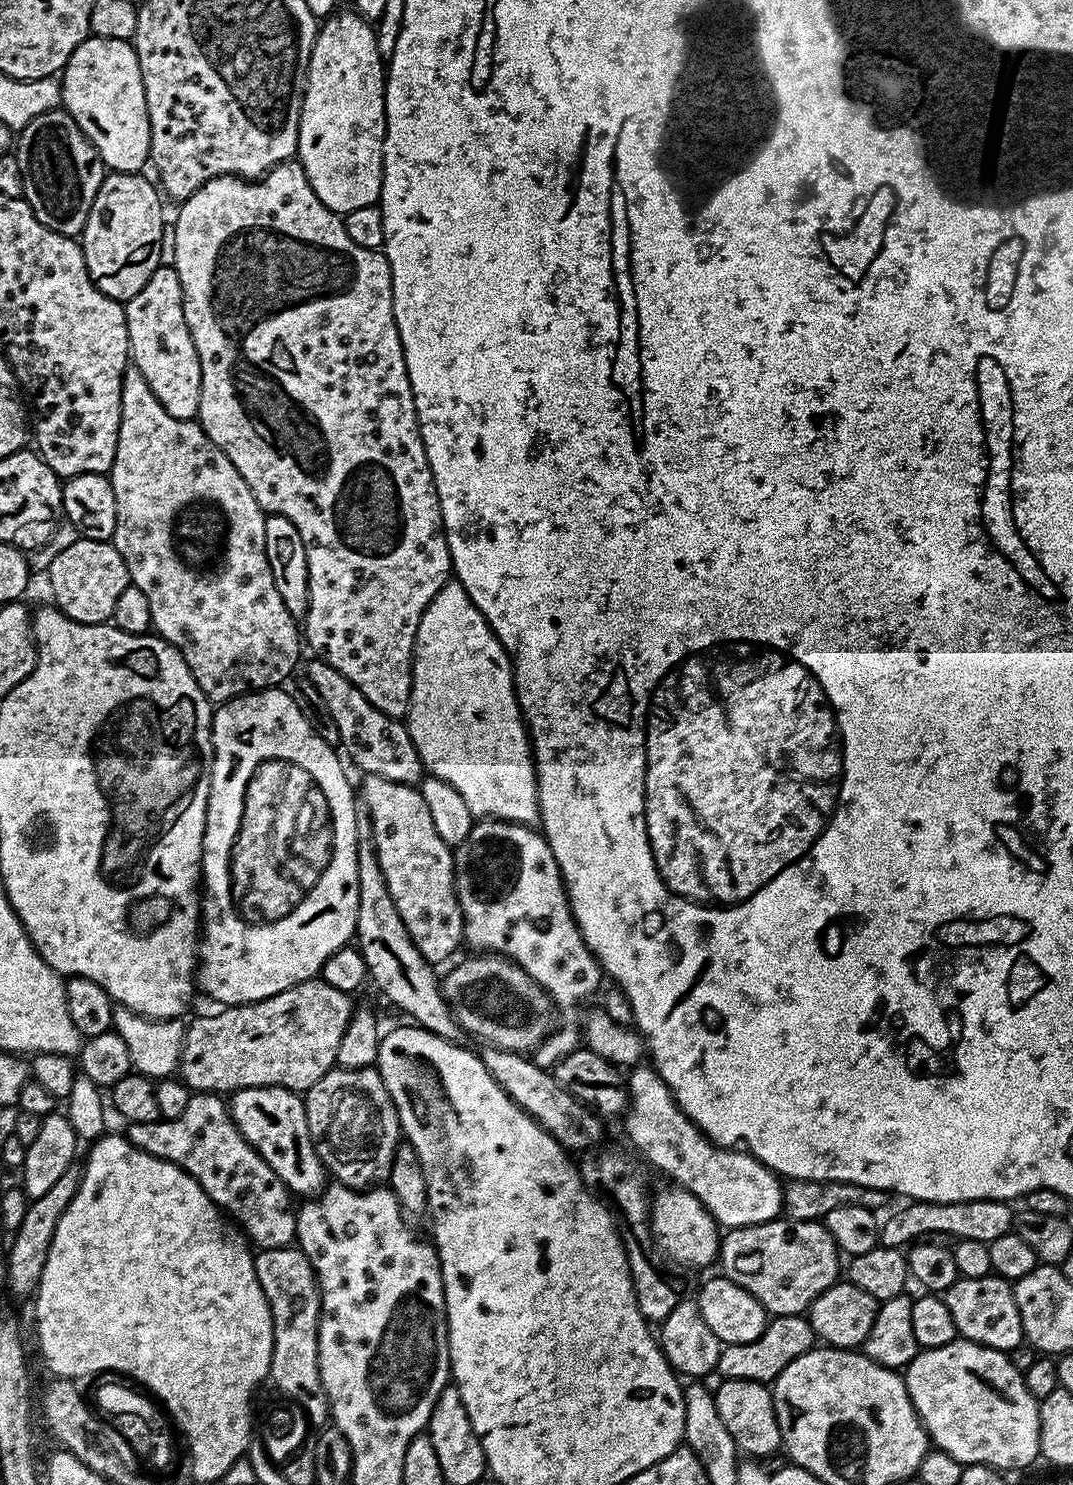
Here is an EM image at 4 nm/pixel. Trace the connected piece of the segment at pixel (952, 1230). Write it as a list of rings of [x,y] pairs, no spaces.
[[[918,1200],[905,1205],[888,1221],[885,1219],[881,1223],[879,1247],[903,1249],[913,1242],[923,1241],[924,1236],[931,1231],[954,1234],[958,1240],[973,1240],[989,1245],[994,1242],[994,1238],[1002,1238],[1002,1234],[1014,1228],[1013,1205],[1002,1200],[967,1200],[949,1204],[931,1204]]]

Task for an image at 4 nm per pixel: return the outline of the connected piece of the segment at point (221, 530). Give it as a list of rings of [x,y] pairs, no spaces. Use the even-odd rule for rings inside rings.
[[[134,366],[125,369],[122,378],[118,446],[114,454],[110,479],[118,506],[116,529],[111,543],[116,545],[118,554],[122,554],[126,562],[131,587],[142,590],[142,594],[146,594],[146,602],[150,602],[152,628],[158,633],[160,639],[168,641],[180,651],[194,682],[198,682],[205,698],[213,705],[219,706],[225,704],[227,700],[233,700],[235,696],[243,696],[246,692],[258,692],[283,685],[285,678],[297,671],[296,663],[300,660],[300,644],[302,648],[302,632],[298,627],[297,617],[292,616],[290,610],[286,610],[286,602],[282,602],[282,597],[278,595],[278,590],[274,586],[274,574],[270,574],[264,529],[266,513],[254,498],[250,486],[246,486],[242,474],[238,474],[234,462],[226,458],[224,451],[206,435],[199,423],[196,420],[179,420],[174,418],[174,414],[166,414],[154,390],[150,390],[146,378],[142,378],[142,374]]]

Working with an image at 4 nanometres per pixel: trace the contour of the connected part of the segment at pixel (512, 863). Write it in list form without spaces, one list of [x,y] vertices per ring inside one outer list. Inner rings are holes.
[[[480,818],[473,823],[470,834],[466,842],[455,845],[454,859],[456,861],[456,897],[460,903],[460,909],[464,915],[464,938],[463,943],[469,944],[472,950],[480,954],[503,954],[508,959],[514,961],[517,966],[524,968],[534,982],[538,982],[544,988],[544,991],[552,997],[555,1007],[568,1008],[571,1004],[580,1004],[587,996],[592,996],[596,992],[596,987],[600,984],[602,969],[596,961],[596,956],[586,946],[586,942],[580,933],[580,927],[576,925],[576,919],[572,916],[572,907],[568,901],[568,889],[564,886],[564,878],[560,874],[560,867],[550,850],[547,840],[535,827],[527,824],[516,824],[513,820],[490,820]]]

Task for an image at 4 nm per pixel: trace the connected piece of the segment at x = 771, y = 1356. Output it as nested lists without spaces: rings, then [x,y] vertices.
[[[807,1315],[772,1316],[768,1325],[754,1338],[754,1342],[738,1342],[726,1344],[720,1349],[720,1357],[716,1363],[716,1372],[725,1380],[749,1380],[759,1384],[771,1385],[794,1362],[794,1358],[802,1358],[818,1341],[810,1326]]]

